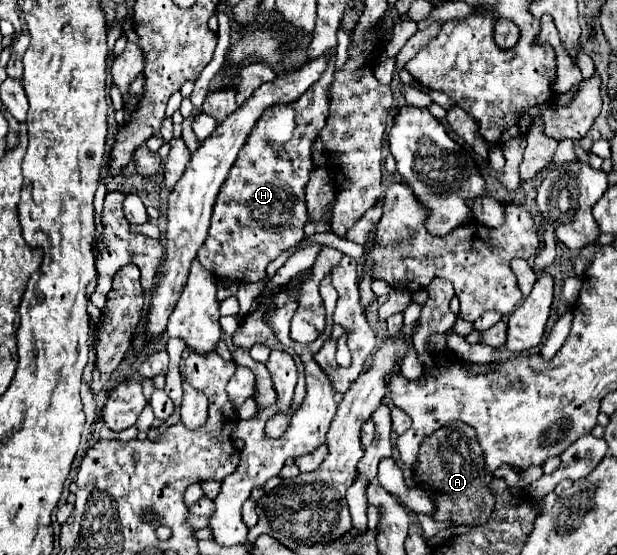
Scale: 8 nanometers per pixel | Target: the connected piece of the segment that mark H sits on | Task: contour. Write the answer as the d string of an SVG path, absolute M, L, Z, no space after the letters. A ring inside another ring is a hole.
M335 50L321 80L317 80L297 104L289 104L289 108L269 108L239 152L237 162L219 190L207 240L197 254L199 262L215 278L259 282L269 262L303 240L303 228L307 224L305 186L313 172L311 148L325 126L325 94L333 80L333 70Z

